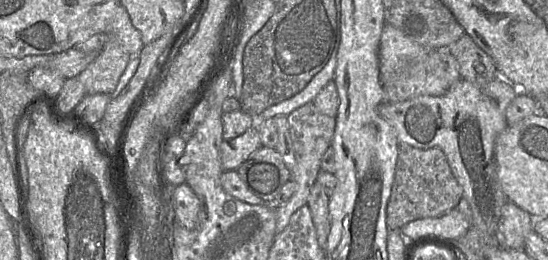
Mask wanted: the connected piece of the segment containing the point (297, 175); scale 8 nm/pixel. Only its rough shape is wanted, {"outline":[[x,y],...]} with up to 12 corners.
{"outline":[[313,102],[287,116],[296,189],[275,208],[276,235],[307,203],[335,117]]}

